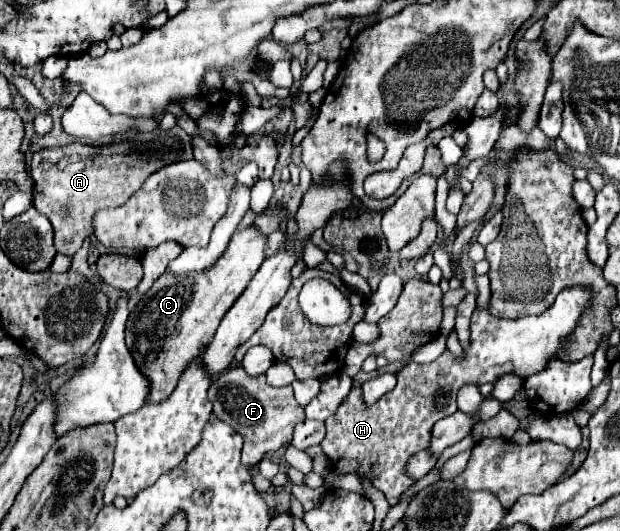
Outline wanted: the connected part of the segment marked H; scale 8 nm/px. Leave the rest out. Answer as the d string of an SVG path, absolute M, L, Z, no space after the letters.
M564 289L548 311L524 319L496 319L486 309L476 309L470 321L470 347L462 357L456 357L446 349L428 365L406 365L402 373L398 373L398 385L374 405L364 403L362 387L352 387L338 411L326 419L326 437L320 443L332 469L338 473L360 473L380 489L394 507L400 501L400 495L416 483L416 479L406 475L408 459L430 447L436 421L456 413L458 389L468 383L494 383L506 373L530 377L544 369L546 361L554 357L562 341L574 331L590 297L592 293L588 293L588 289Z

